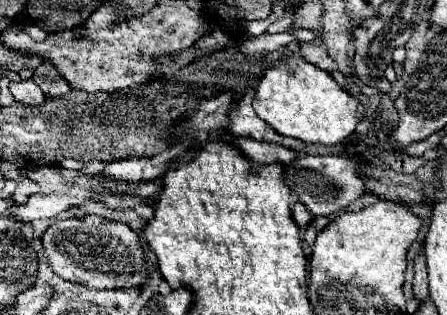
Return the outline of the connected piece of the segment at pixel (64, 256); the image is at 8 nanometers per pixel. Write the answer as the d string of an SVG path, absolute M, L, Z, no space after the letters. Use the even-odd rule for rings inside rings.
M85 215L81 219L71 217L47 227L41 243L49 267L65 281L89 289L117 289L141 287L147 279L139 237L125 223L107 221L99 215Z

